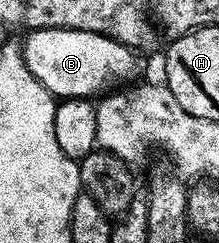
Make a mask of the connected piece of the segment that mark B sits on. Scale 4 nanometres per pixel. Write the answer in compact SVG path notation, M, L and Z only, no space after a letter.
M40 29L30 31L25 43L21 44L22 56L36 81L44 85L51 95L59 100L63 99L90 99L101 96L103 93L113 92L115 89L134 85L143 78L142 63L138 60L139 52L135 48L116 41L111 35L101 35L80 29Z

